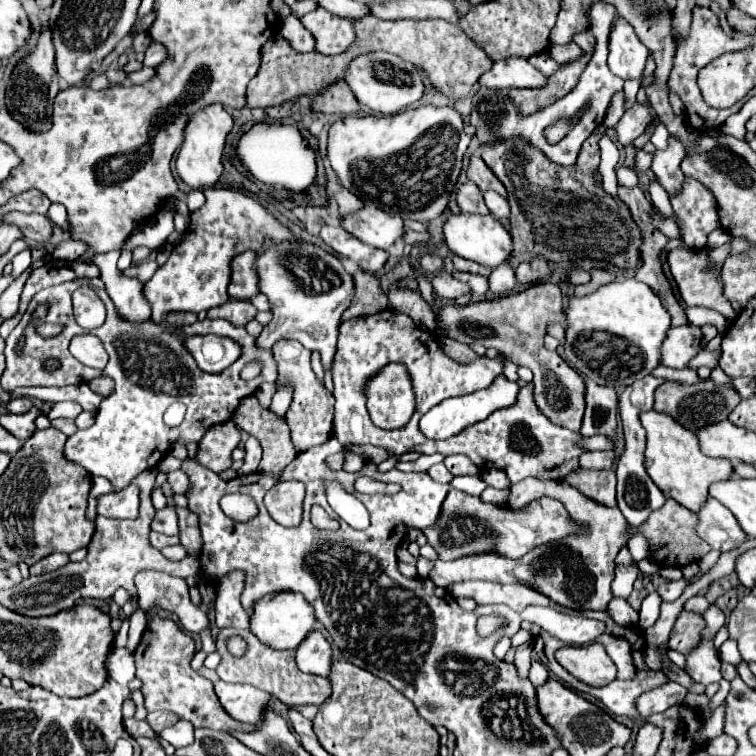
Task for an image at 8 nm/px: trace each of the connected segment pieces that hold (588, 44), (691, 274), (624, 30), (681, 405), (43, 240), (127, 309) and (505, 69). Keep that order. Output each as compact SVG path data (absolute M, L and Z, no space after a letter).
M587 30L587 32L581 32L581 34L577 34L575 36L575 40L573 40L575 44L579 44L585 52L589 52L591 54L591 50L595 48L595 36Z
M681 246L681 248L675 248L667 254L667 262L669 262L669 268L671 268L671 274L679 286L679 294L683 298L683 302L687 306L705 306L705 308L713 308L717 310L719 314L723 314L725 318L735 318L735 310L731 308L729 300L723 296L723 286L721 286L721 276L719 274L713 274L707 270L707 248L687 248L687 246Z
M623 18L617 20L609 42L609 68L623 80L641 80L649 50L639 42L633 26Z
M701 380L699 384L693 386L683 386L677 382L663 382L655 390L655 410L669 414L687 430L699 430L703 426L723 422L731 414L731 410L739 404L739 394L737 390L729 390L725 386L717 386L713 380Z
M11 212L5 216L5 222L17 224L23 230L23 236L33 240L37 246L45 246L53 236L51 222L41 214L23 214L23 212Z
M111 250L107 254L95 254L93 264L101 270L101 280L105 282L107 294L115 304L117 314L129 322L147 322L151 318L151 308L143 296L143 284L135 278L127 278L119 272L117 260L119 250Z
M507 58L503 62L495 62L491 70L487 70L479 84L491 90L511 90L511 88L539 88L547 84L547 76L533 68L525 58Z

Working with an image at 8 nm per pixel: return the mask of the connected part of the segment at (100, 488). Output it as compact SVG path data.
M93 478L93 488L91 488L91 494L89 494L89 508L87 508L87 518L95 520L97 518L97 500L103 496L103 494L109 494L113 492L113 484L107 480L107 478Z

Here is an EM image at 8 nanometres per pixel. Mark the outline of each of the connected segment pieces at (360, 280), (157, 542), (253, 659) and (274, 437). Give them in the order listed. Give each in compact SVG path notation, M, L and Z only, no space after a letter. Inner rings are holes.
M341 258L341 260L347 266L347 270L353 274L355 288L357 288L357 294L355 294L351 306L345 310L343 320L353 318L353 316L369 316L379 310L385 310L387 308L387 292L381 288L379 280L373 274L359 270L359 266L355 266L355 262L351 262L347 258Z
M151 532L151 544L161 550L165 546L179 544L179 536L165 536L165 534L159 534L159 532Z
M223 628L217 636L217 652L221 654L221 664L215 668L219 678L223 682L241 682L241 684L253 684L269 694L275 694L277 700L285 702L287 706L297 706L297 704L323 704L325 698L331 698L331 682L321 676L313 674L303 674L295 666L295 652L291 650L273 650L267 644L259 642L255 634L249 630L237 630L237 628ZM231 636L241 636L247 642L247 652L239 658L233 658L233 654L227 650L227 638Z
M247 396L235 410L233 422L247 434L259 438L263 448L259 472L275 474L275 478L279 478L283 468L297 456L285 418L273 416L269 410L263 410L259 406L255 396Z

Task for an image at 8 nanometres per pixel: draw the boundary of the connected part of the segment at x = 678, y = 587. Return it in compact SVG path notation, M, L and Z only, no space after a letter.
M675 580L675 582L663 582L659 588L657 588L657 594L661 596L663 602L671 602L671 600L677 600L681 596L681 592L685 590L687 586L687 580Z

